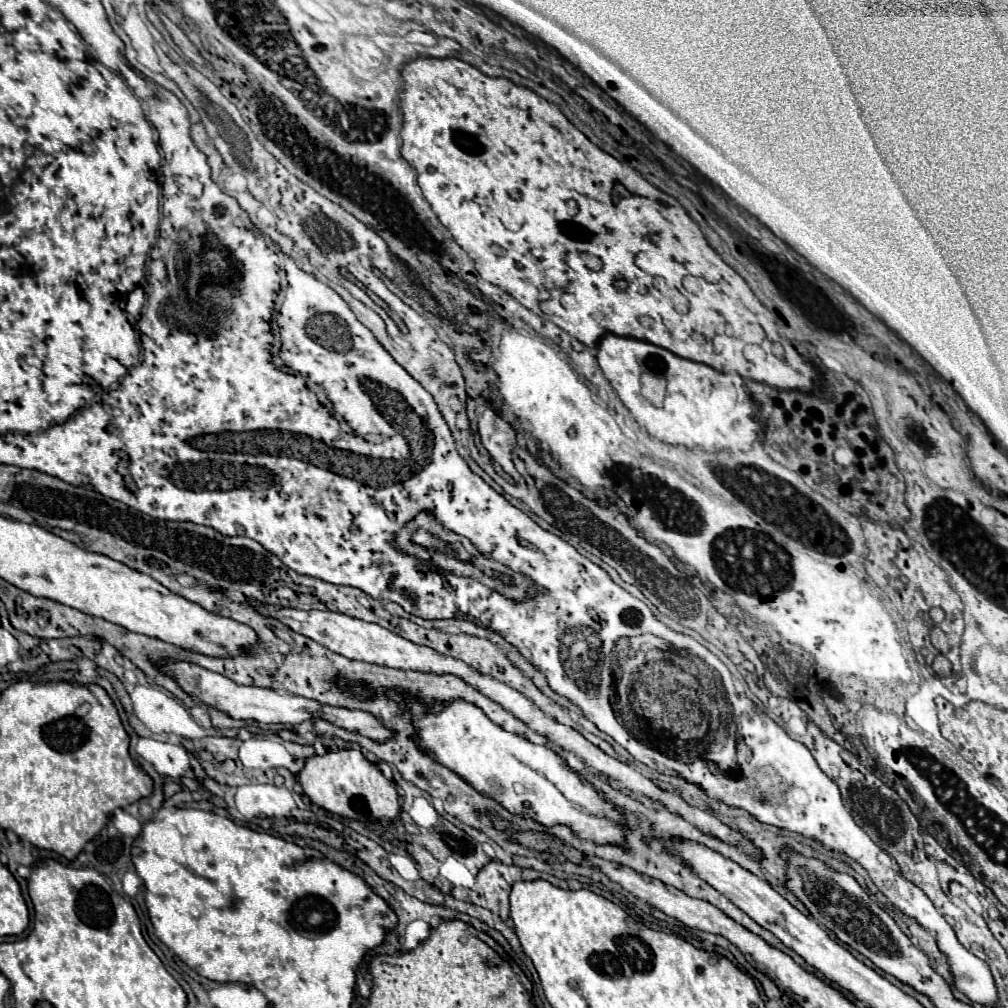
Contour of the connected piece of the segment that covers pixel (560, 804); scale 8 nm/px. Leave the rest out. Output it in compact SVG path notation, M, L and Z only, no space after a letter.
M462 699L452 701L452 705L434 703L430 713L422 703L408 703L408 707L428 755L456 771L478 791L494 797L510 813L532 817L542 825L568 825L576 835L594 843L620 843L624 839L618 825L622 815L608 801L600 799L592 785L568 769L564 759L552 749L504 731L476 705L464 703Z

